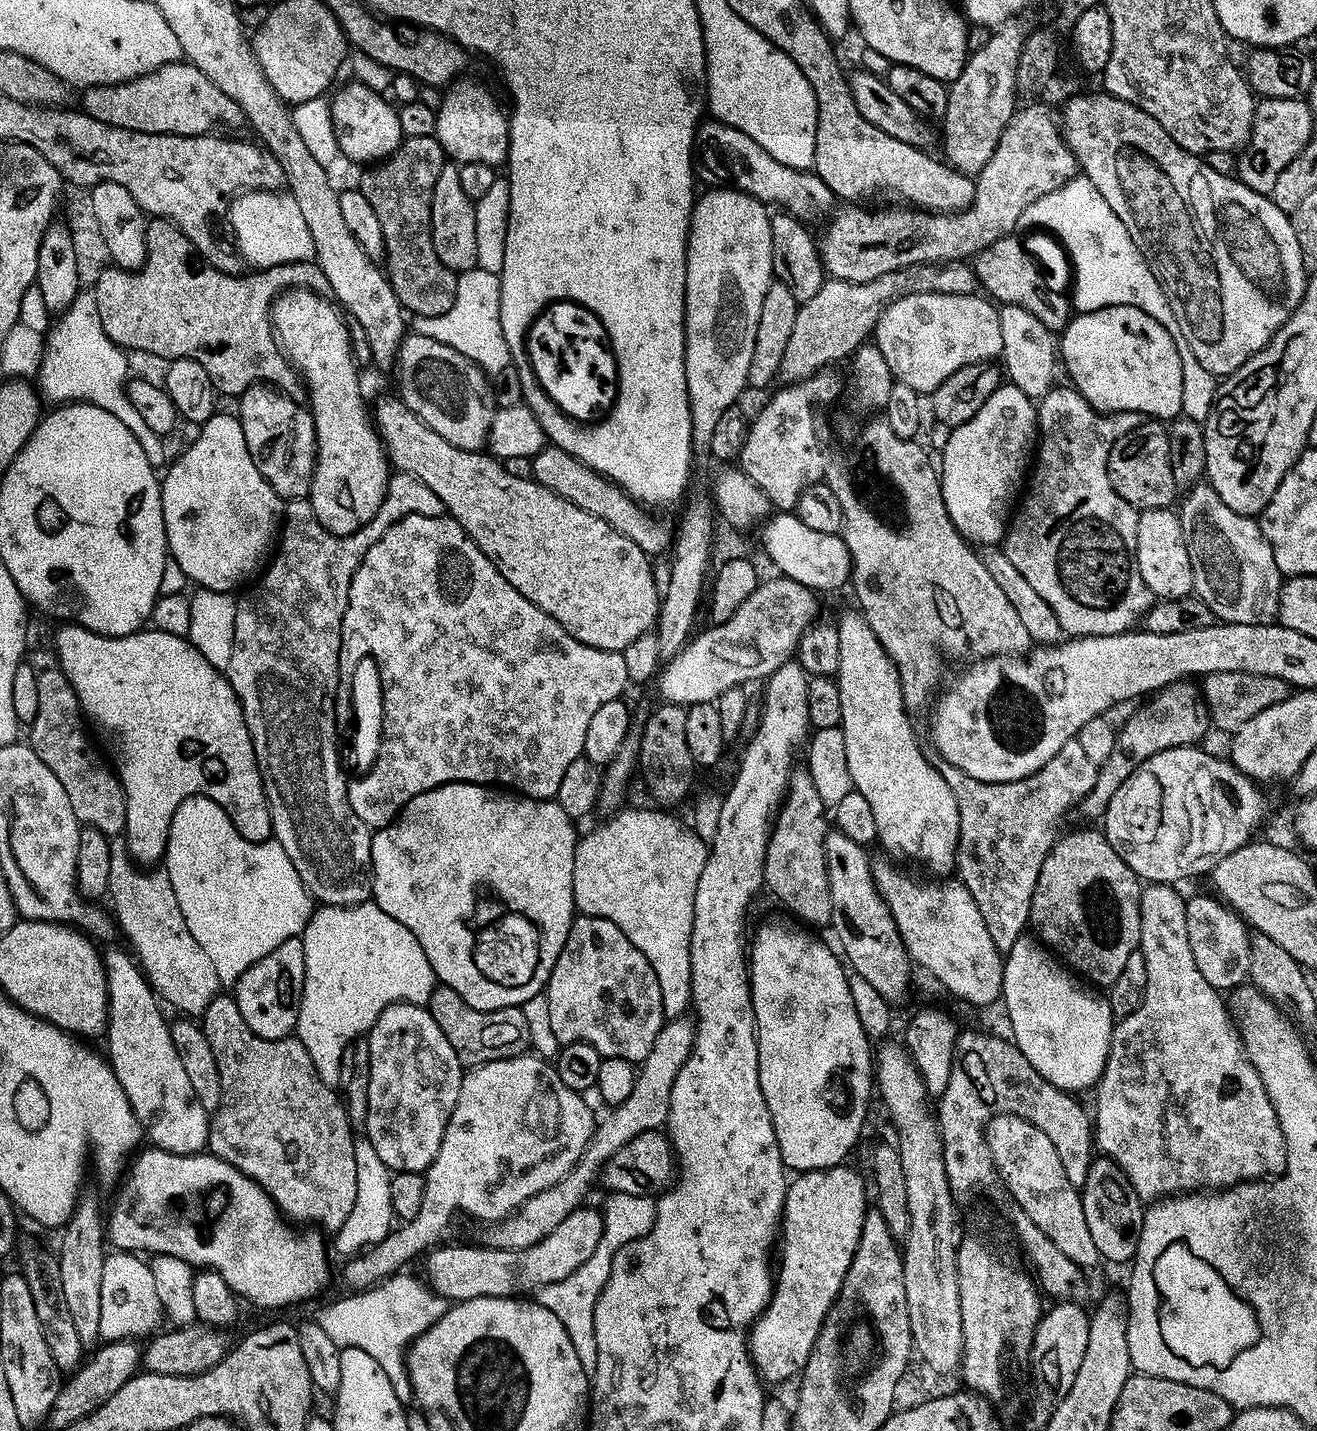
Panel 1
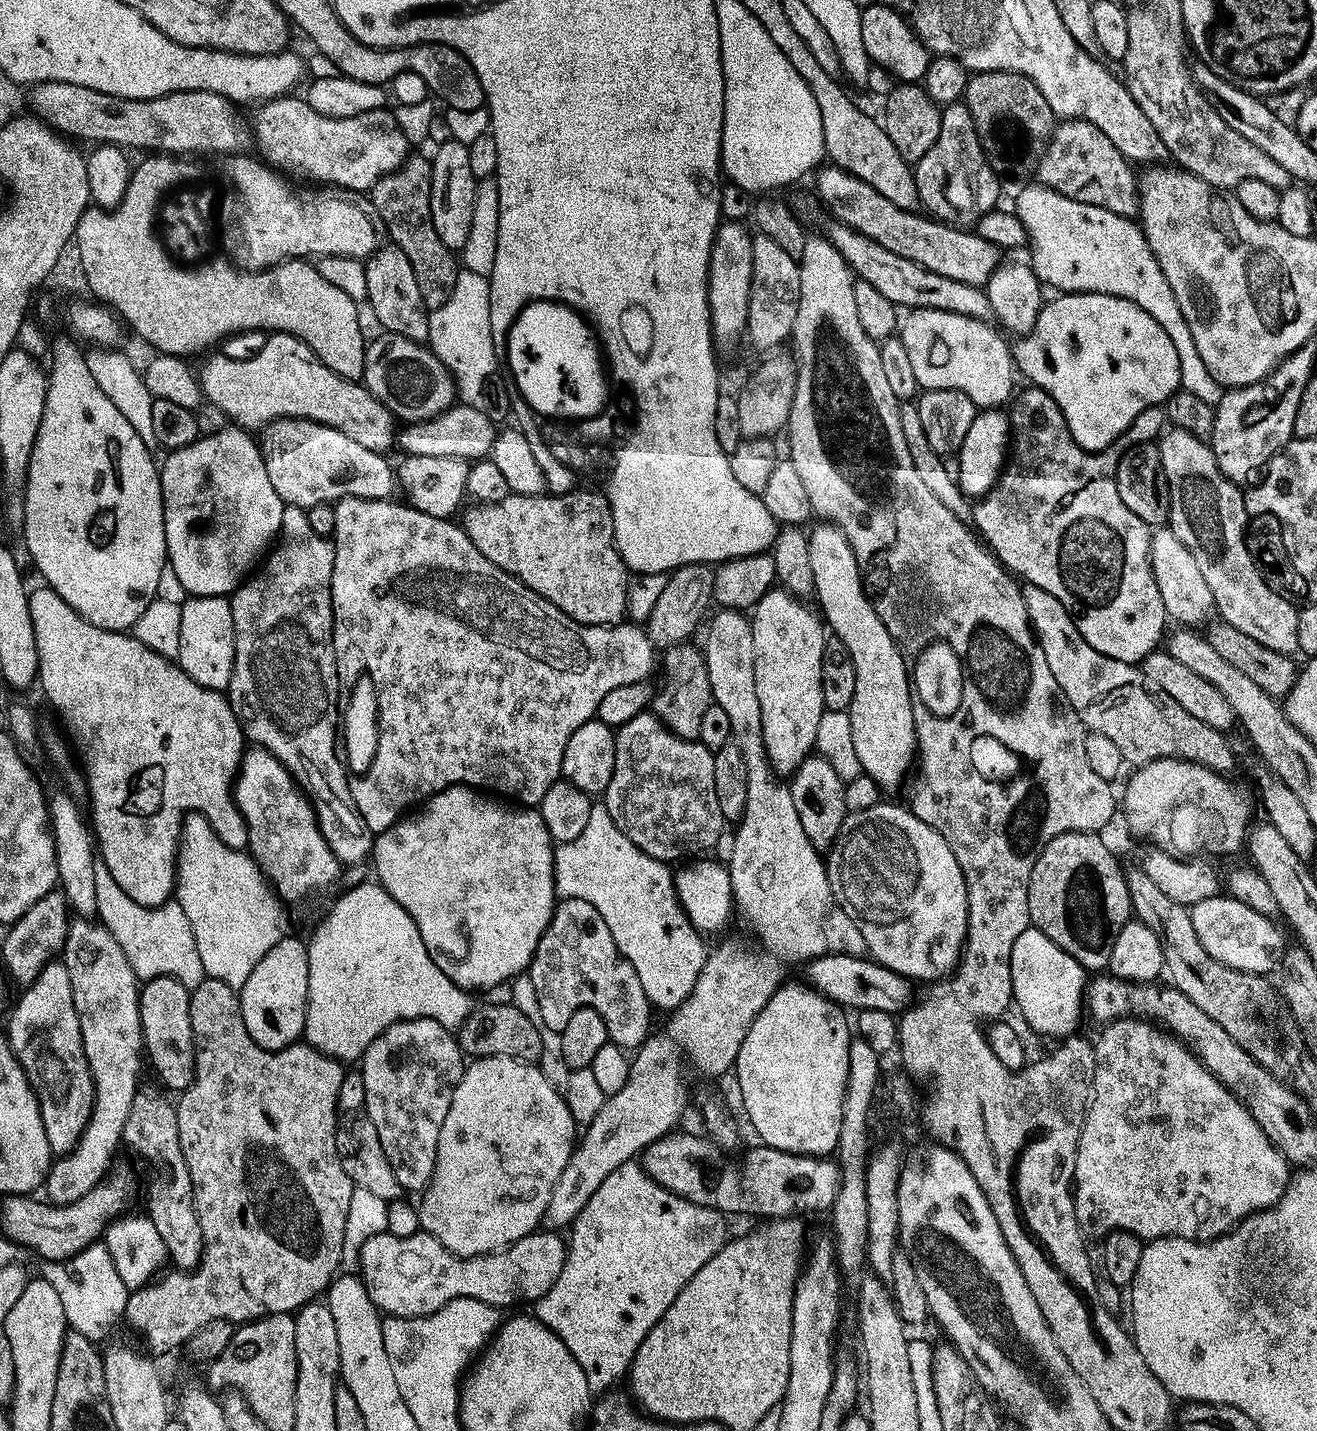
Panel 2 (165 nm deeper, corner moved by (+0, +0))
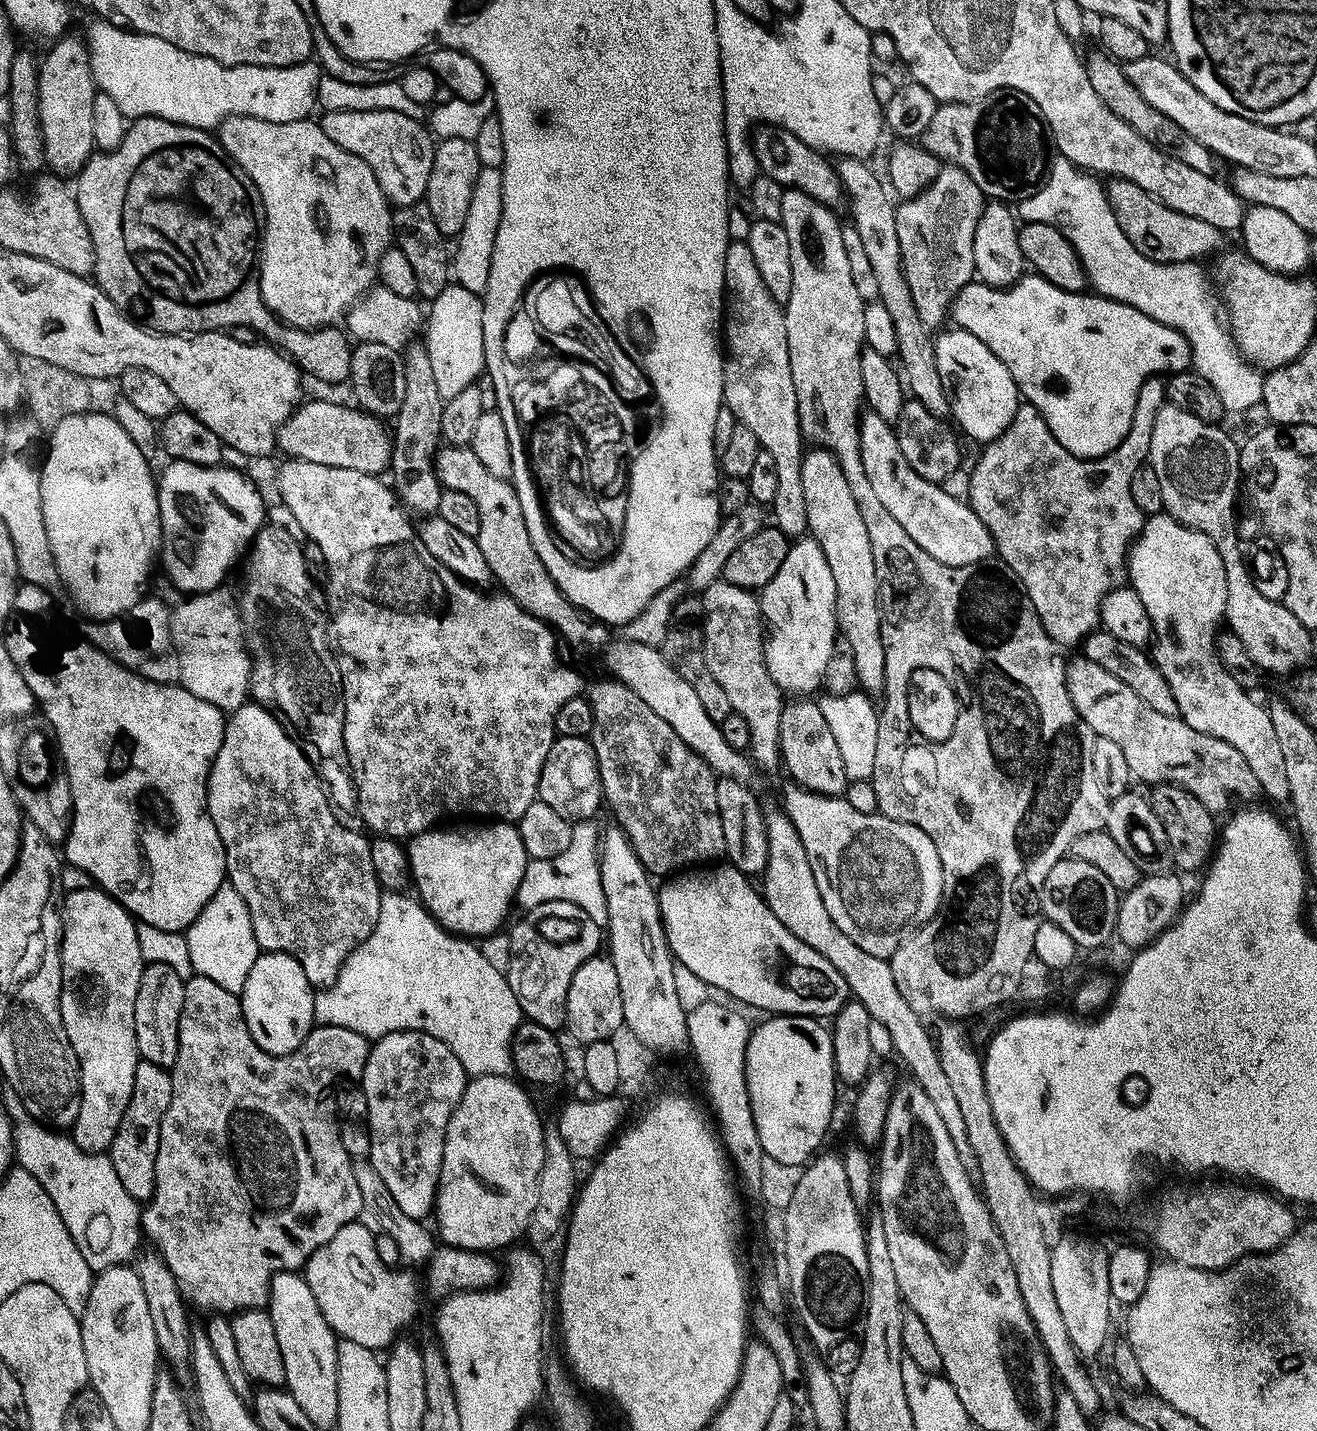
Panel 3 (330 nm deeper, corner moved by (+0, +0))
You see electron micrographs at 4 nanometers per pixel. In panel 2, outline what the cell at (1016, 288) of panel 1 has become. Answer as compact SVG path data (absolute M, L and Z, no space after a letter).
M824 166L815 173L814 179L815 195L823 207L825 204L832 211L833 221L861 232L866 238L886 246L886 250L902 258L910 258L910 262L921 264L934 274L942 274L958 282L984 286L992 277L992 271L1002 262L1001 249L986 238L977 236L975 231L961 230L959 227L929 218L919 211L894 206L890 198L882 198L882 194L878 194L874 186L862 182L846 170Z

